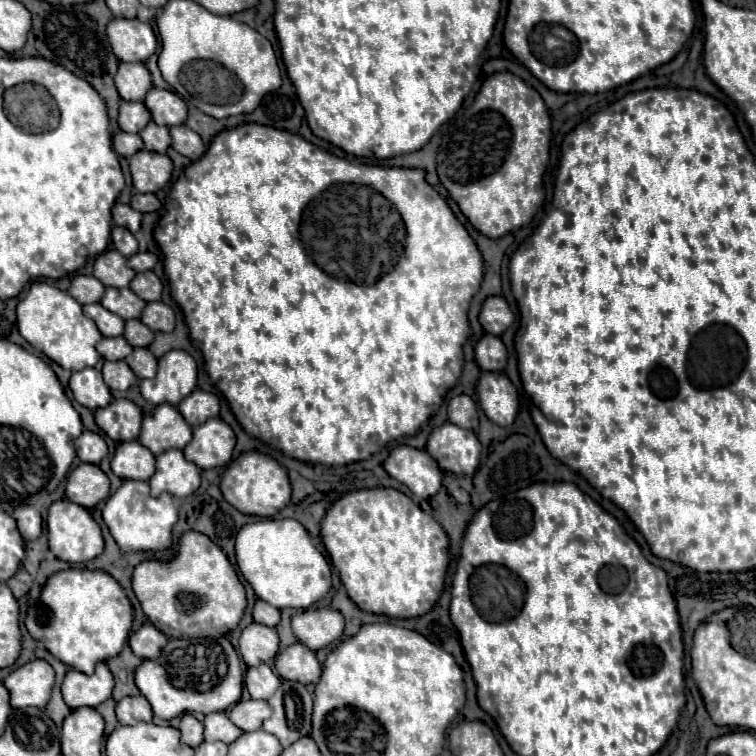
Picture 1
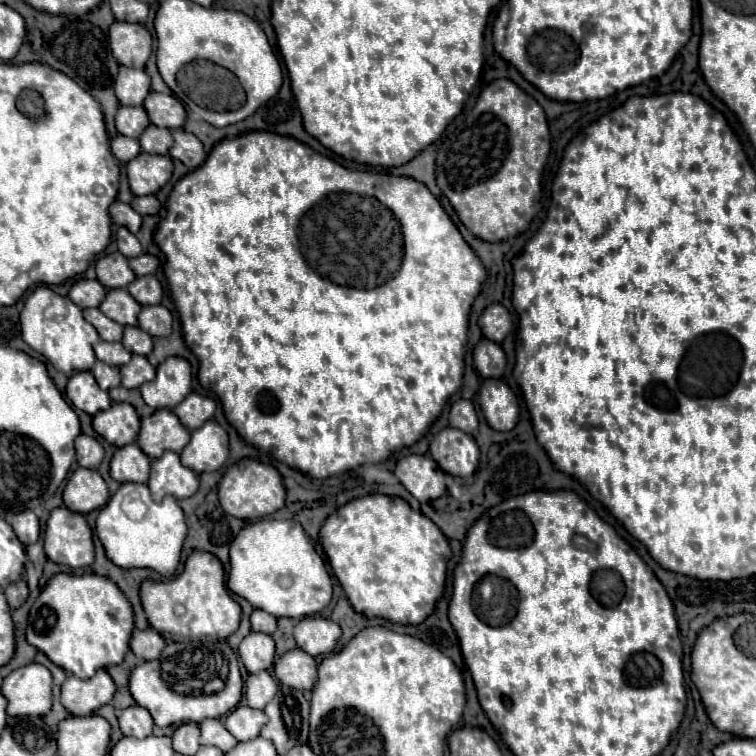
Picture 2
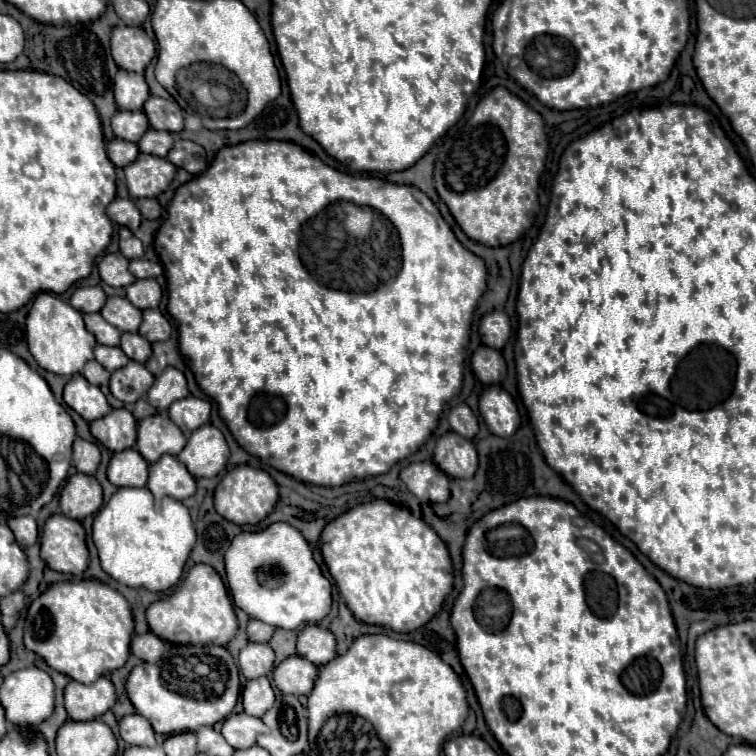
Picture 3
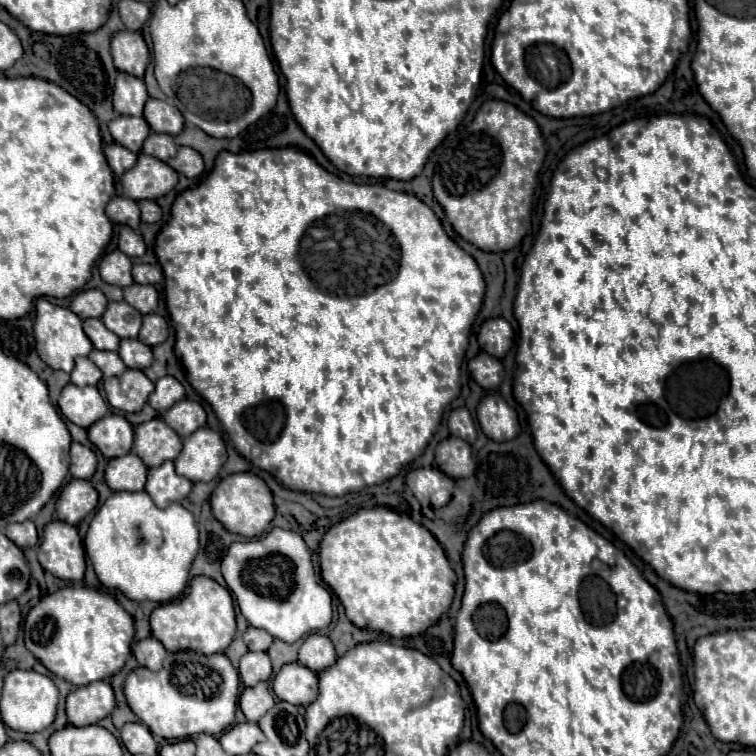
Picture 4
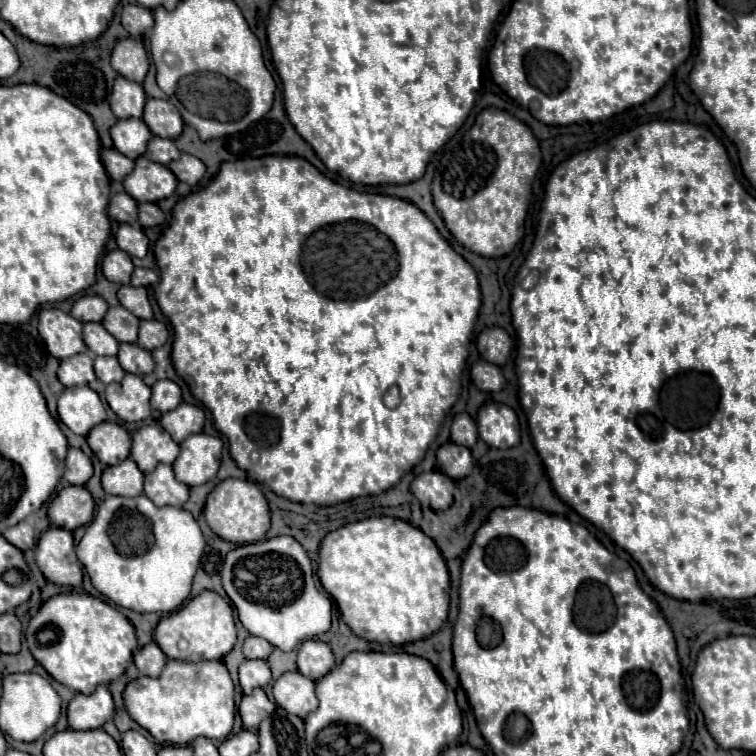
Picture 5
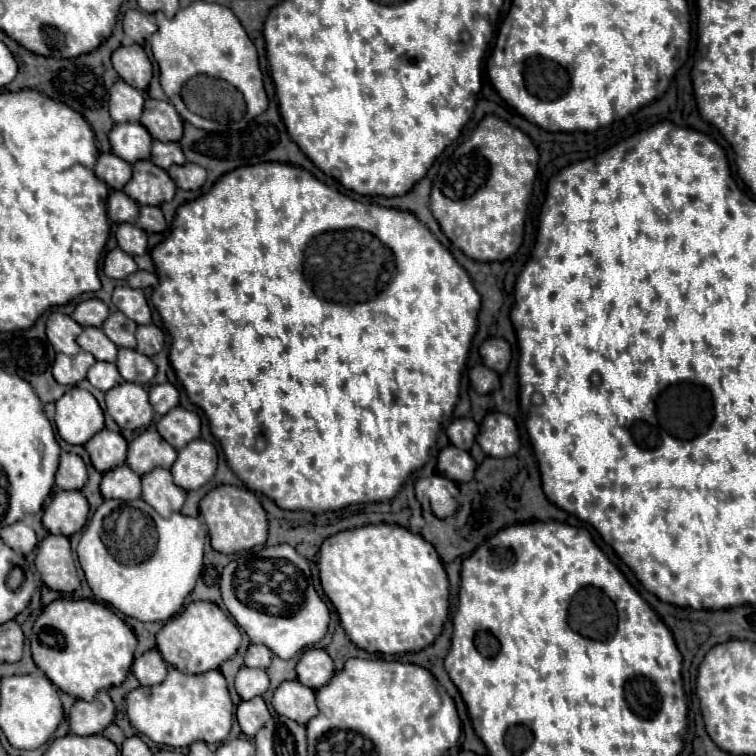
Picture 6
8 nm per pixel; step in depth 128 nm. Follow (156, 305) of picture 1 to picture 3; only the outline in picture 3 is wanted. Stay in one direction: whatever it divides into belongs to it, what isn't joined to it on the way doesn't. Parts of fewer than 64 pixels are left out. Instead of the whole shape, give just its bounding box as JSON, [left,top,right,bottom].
[138,310,172,342]

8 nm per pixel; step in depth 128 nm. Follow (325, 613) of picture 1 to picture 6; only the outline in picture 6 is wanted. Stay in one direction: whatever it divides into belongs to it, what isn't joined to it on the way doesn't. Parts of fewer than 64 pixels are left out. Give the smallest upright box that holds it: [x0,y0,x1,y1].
[296,648,334,690]

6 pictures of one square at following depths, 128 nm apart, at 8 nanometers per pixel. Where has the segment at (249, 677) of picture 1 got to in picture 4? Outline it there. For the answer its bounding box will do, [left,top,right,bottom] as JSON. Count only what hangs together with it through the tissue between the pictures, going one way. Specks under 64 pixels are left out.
[240,682,274,722]

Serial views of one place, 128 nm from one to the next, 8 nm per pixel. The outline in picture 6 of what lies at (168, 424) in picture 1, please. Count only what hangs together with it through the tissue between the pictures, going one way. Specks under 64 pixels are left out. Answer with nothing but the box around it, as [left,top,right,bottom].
[126,428,176,476]

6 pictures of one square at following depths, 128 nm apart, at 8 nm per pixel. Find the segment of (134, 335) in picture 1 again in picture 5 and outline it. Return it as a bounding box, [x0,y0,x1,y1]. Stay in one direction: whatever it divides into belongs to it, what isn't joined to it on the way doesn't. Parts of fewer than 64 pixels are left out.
[118,344,154,376]

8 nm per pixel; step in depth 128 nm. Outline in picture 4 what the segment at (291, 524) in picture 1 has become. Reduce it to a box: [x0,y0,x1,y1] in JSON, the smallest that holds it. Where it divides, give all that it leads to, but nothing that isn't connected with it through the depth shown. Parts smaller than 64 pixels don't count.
[222,528,332,644]

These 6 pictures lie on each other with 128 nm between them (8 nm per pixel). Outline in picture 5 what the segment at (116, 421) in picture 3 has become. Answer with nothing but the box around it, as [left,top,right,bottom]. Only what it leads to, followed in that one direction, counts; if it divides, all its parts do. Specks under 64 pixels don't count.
[86,422,130,466]

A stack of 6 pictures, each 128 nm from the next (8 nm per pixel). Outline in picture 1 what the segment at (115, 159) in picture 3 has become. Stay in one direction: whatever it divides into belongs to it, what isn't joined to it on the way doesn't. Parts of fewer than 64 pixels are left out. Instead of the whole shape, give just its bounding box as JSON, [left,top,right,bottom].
[112,132,144,158]

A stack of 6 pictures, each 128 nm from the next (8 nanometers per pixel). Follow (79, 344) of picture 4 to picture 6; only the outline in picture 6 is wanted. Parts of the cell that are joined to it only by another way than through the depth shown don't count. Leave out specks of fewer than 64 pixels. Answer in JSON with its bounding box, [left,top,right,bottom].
[46,312,82,354]

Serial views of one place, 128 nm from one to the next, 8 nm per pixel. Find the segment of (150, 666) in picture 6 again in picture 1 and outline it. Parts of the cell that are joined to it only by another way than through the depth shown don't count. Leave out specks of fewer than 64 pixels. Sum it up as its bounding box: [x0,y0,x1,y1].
[130,622,166,660]

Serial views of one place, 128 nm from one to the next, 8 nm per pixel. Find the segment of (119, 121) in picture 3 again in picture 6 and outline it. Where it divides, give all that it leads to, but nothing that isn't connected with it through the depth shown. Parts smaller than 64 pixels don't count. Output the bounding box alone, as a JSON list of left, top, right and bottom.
[110,122,152,164]

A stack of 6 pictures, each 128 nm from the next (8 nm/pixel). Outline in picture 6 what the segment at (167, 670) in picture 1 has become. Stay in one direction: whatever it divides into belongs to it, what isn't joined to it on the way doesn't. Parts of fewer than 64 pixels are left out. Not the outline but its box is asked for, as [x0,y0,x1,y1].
[126,668,234,748]

